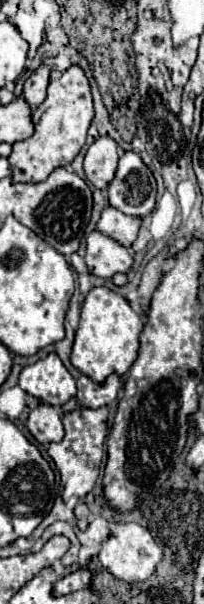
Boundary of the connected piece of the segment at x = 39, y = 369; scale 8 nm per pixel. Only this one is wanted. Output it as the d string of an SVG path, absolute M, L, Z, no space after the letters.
M49 353L45 359L25 367L19 375L19 385L43 403L61 407L75 393L75 379L65 369L57 353Z

